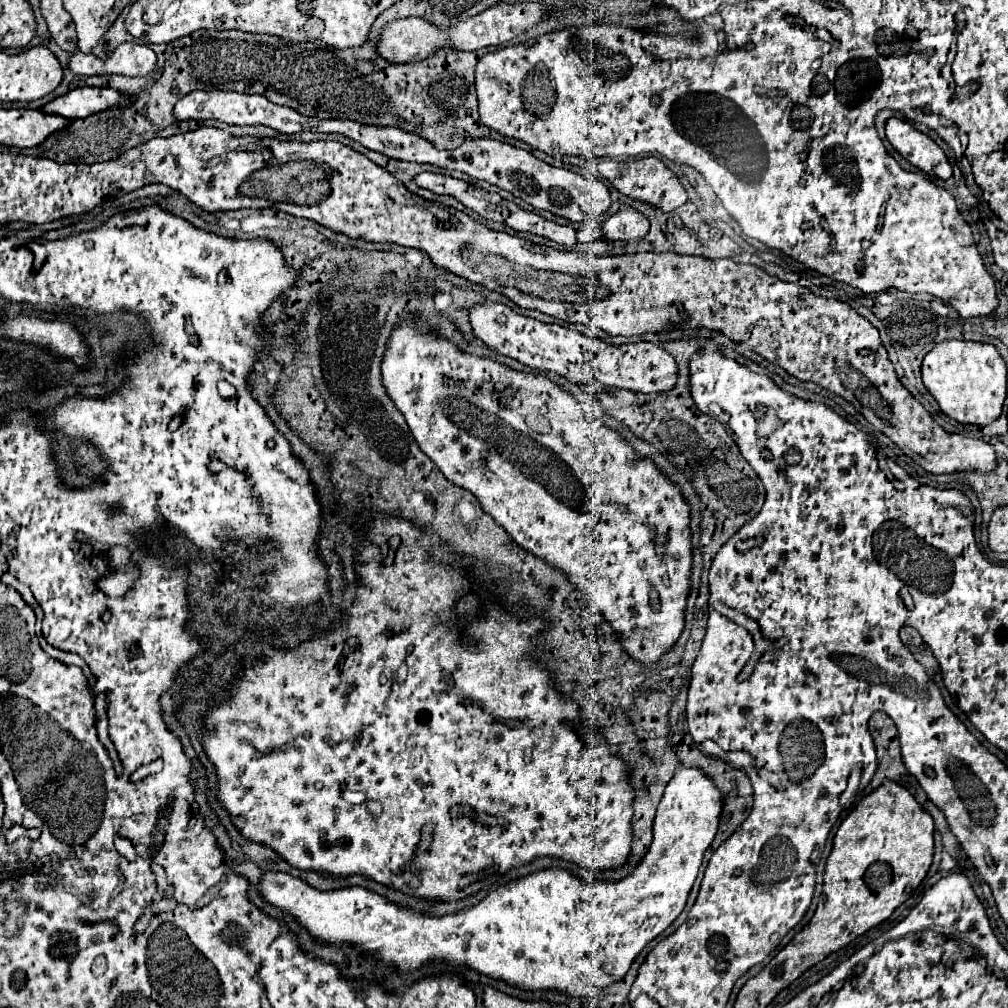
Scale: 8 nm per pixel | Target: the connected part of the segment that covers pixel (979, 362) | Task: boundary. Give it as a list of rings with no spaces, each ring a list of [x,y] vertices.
[[[941,341],[923,359],[921,379],[935,397],[941,411],[959,421],[989,425],[1001,415],[1007,391],[1007,367],[991,343],[977,341]]]

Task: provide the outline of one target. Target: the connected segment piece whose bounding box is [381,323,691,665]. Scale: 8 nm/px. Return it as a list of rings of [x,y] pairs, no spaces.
[[[405,323],[397,327],[389,341],[387,341],[387,351],[383,357],[383,385],[397,405],[397,409],[405,415],[407,425],[419,443],[421,451],[441,469],[441,473],[455,485],[467,489],[477,497],[477,501],[483,505],[483,509],[511,535],[511,539],[533,553],[535,557],[543,559],[549,567],[559,569],[567,575],[569,583],[581,591],[585,597],[589,597],[599,611],[605,615],[605,619],[613,625],[617,631],[619,639],[623,641],[625,651],[641,661],[641,663],[655,663],[659,657],[675,643],[683,629],[683,609],[685,609],[685,599],[689,593],[689,573],[691,573],[691,543],[689,543],[689,507],[685,499],[681,497],[679,489],[669,483],[659,469],[649,463],[649,461],[639,461],[639,457],[633,453],[633,449],[621,439],[615,431],[607,429],[601,425],[601,421],[593,421],[593,427],[589,425],[585,417],[585,405],[573,399],[567,391],[559,389],[555,383],[551,383],[547,377],[533,375],[533,373],[519,373],[513,371],[501,363],[495,363],[491,359],[481,359],[475,355],[461,353],[453,343],[435,337],[431,333],[425,333],[421,329],[415,329],[411,323]]]

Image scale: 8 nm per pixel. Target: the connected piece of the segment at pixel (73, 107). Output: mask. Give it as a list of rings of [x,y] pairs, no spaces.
[[[77,87],[67,95],[49,101],[41,107],[41,111],[47,115],[61,115],[65,119],[81,119],[113,105],[129,105],[129,97],[119,95],[109,87]]]

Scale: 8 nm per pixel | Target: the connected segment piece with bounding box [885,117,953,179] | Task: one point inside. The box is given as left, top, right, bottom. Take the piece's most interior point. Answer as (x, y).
(920, 150)

